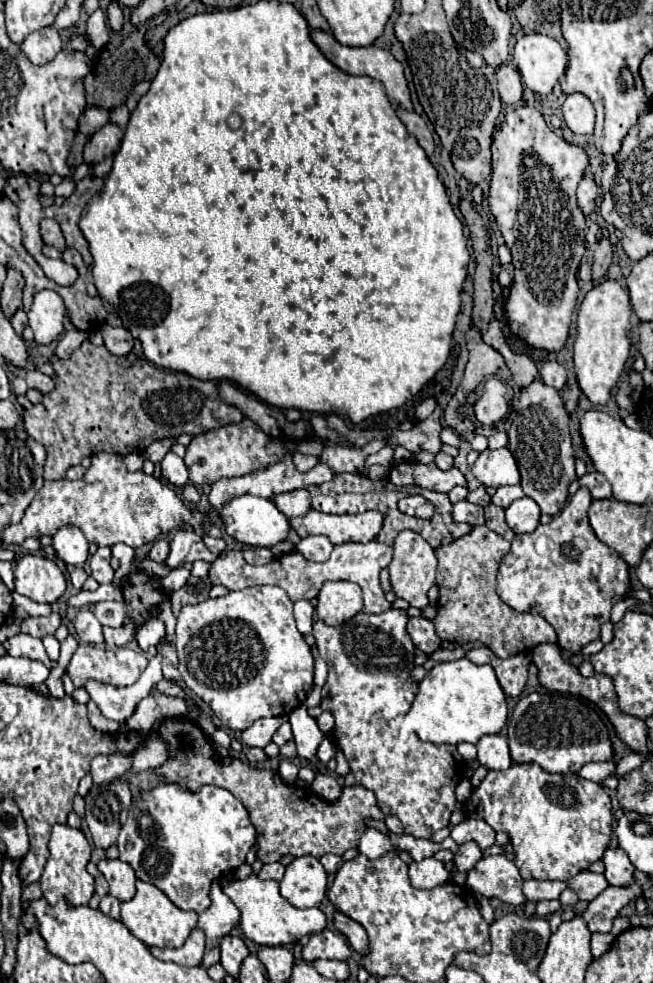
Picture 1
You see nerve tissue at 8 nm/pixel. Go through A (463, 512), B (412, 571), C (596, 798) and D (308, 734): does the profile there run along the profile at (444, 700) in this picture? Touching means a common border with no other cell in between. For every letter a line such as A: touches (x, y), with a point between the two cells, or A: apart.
A: apart
B: apart
C: apart
D: apart

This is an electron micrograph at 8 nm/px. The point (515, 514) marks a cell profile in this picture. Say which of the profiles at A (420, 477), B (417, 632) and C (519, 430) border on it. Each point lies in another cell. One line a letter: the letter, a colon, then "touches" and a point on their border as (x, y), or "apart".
A: apart
B: apart
C: touches (533, 500)

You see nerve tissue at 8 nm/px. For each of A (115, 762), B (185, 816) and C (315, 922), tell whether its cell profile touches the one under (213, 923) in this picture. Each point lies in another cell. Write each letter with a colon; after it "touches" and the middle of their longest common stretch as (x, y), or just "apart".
A: apart
B: touches (210, 897)
C: touches (231, 901)

